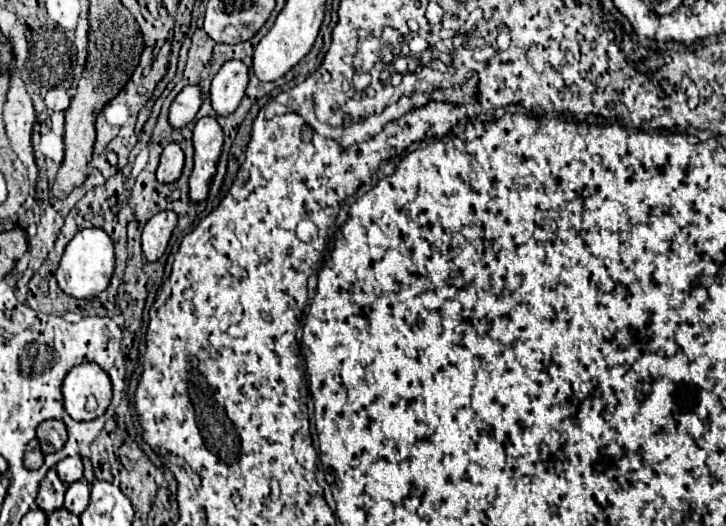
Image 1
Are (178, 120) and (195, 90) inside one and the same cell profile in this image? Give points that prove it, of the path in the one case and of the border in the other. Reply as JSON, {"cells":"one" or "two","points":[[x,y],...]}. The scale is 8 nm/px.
{"cells":"one","points":[[191,105]]}

